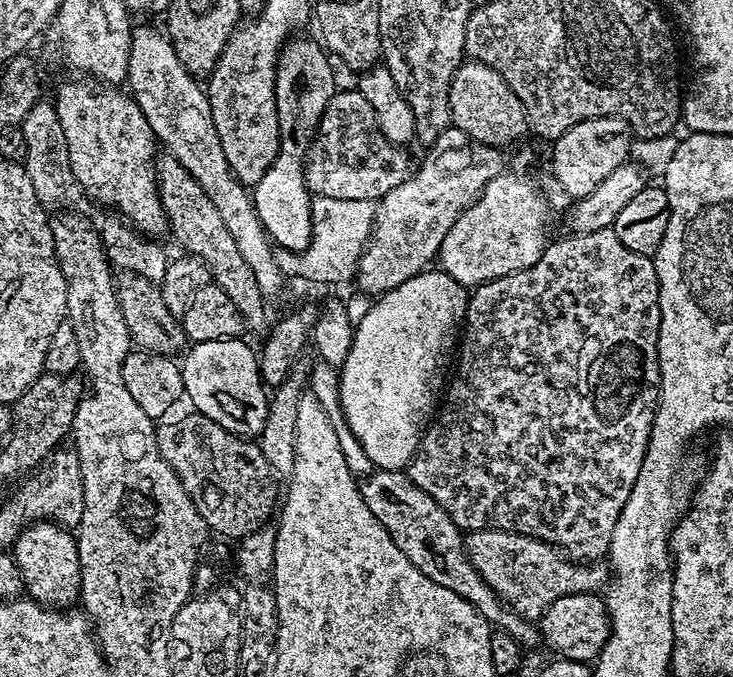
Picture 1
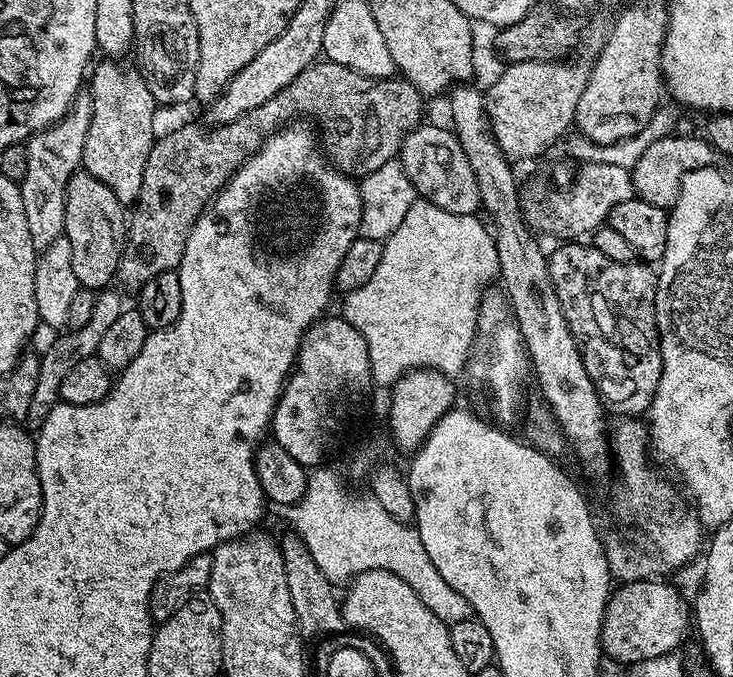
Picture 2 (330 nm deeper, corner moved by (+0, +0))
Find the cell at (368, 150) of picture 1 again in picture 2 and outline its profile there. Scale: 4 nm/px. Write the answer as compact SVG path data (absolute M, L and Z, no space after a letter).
M427 122L417 124L415 130L402 142L398 162L406 170L406 178L410 178L410 182L416 187L419 199L428 200L434 206L442 206L442 210L450 210L450 214L474 216L481 211L474 170L470 170L470 162L451 127L439 128L438 125Z

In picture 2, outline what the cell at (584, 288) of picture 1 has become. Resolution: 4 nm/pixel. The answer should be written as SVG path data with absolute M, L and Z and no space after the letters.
M564 242L550 252L548 269L562 306L562 314L574 334L576 345L586 366L586 374L596 384L601 401L620 418L640 418L651 409L652 399L658 390L658 378L662 374L660 335L656 329L656 278L647 263L623 264L606 258L588 242Z

